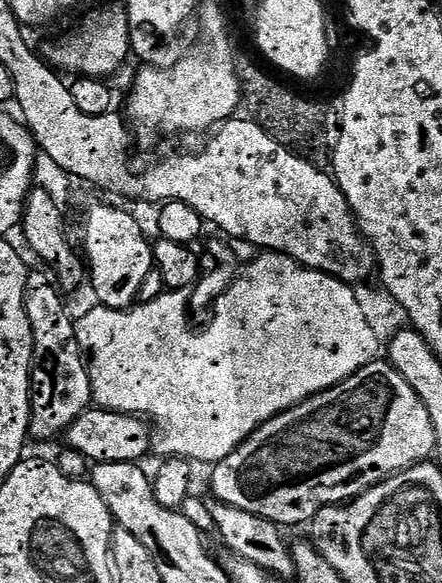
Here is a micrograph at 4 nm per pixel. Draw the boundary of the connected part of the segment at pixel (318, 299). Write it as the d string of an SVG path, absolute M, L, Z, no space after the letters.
M259 253L255 258L242 268L241 274L228 287L227 292L215 302L213 314L210 316L211 324L204 331L194 331L191 328L192 316L189 314L189 295L187 291L164 290L163 294L148 303L140 302L125 311L114 311L102 305L95 305L92 311L87 311L83 316L78 316L75 325L75 336L83 350L88 371L91 372L91 393L94 402L106 411L120 411L126 415L146 417L148 420L156 419L159 423L167 423L167 436L158 440L157 447L164 451L167 457L194 461L196 464L207 463L214 465L220 463L229 453L237 450L250 435L265 421L291 407L296 407L301 401L305 401L311 395L321 393L325 389L337 386L345 381L357 369L376 362L381 351L381 342L369 329L368 321L361 313L361 307L355 296L355 287L350 283L342 283L334 279L332 275L326 275L323 271L315 271L312 267L303 267L296 259L290 259L282 253Z

